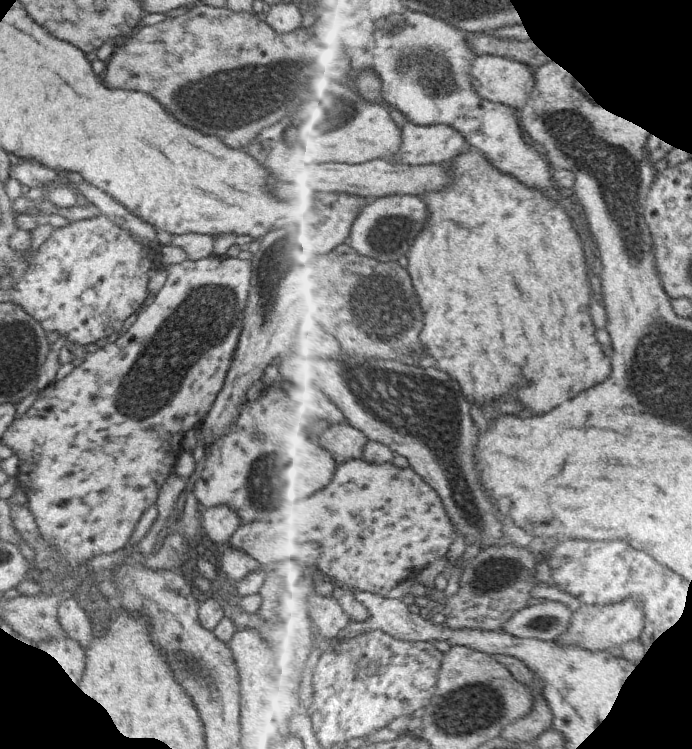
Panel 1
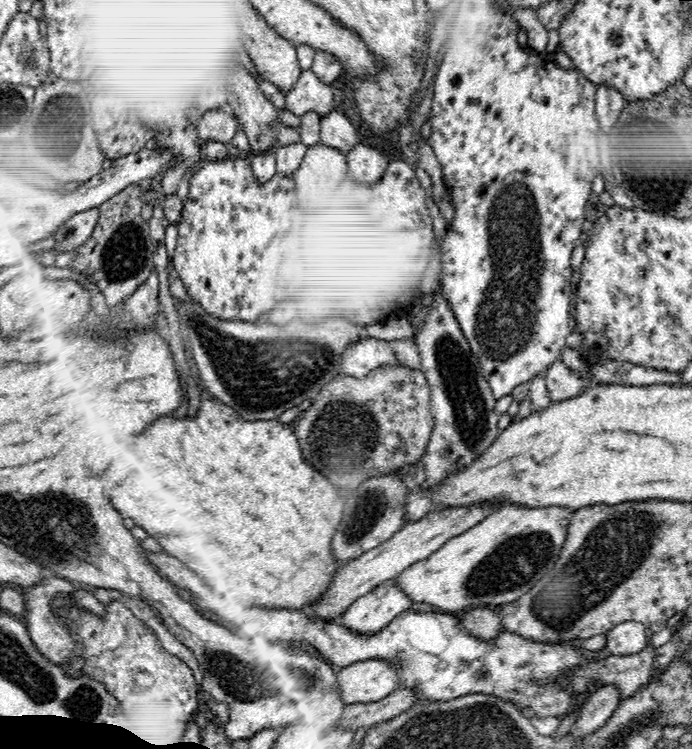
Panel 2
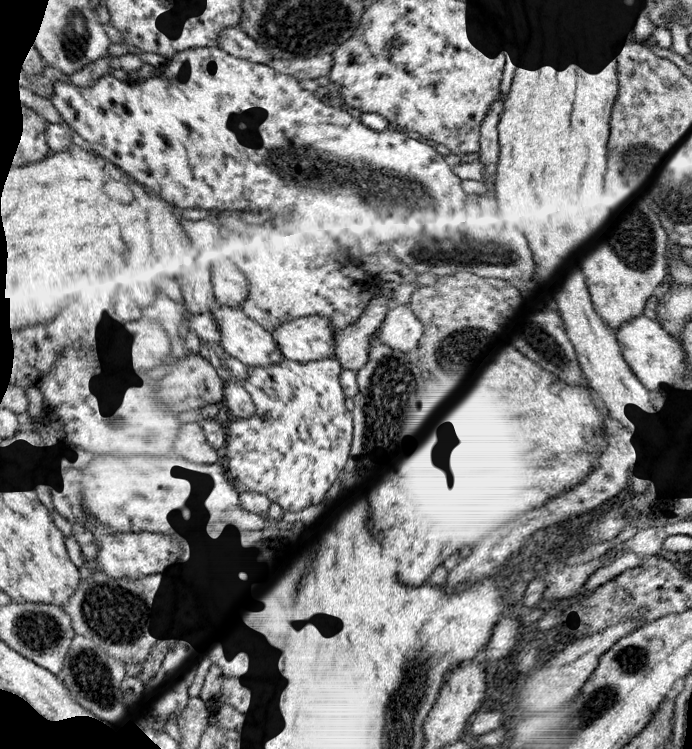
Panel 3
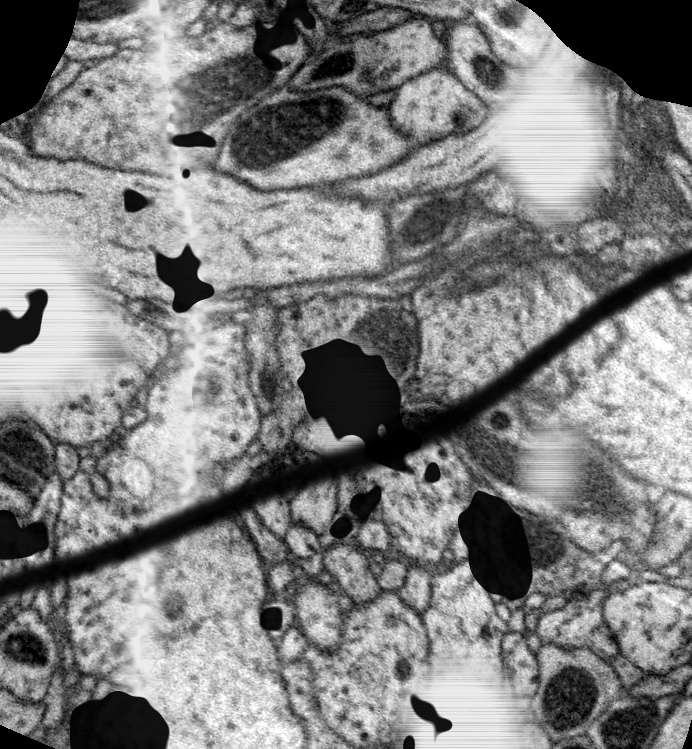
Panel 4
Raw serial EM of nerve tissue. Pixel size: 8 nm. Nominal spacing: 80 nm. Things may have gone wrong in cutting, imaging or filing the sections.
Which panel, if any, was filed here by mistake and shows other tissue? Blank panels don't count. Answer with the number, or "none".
none

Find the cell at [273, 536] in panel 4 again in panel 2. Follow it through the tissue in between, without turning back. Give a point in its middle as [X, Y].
[336, 131]

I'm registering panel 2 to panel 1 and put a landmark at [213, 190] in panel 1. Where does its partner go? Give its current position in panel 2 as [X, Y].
[582, 450]

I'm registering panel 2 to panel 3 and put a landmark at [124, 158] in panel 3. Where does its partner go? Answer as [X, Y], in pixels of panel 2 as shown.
[450, 60]

